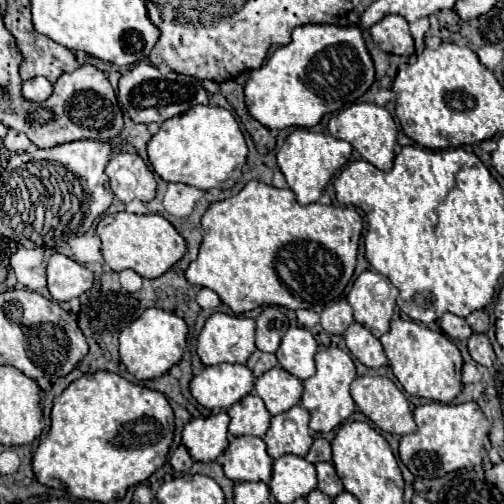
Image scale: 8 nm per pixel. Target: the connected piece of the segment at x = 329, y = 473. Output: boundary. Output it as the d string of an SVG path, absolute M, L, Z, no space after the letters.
M318 462L316 464L316 472L318 472L318 490L320 492L324 492L324 494L334 498L344 490L344 486L342 486L332 462Z

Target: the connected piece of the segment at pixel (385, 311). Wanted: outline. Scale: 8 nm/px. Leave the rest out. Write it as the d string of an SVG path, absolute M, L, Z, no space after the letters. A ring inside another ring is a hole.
M364 270L352 284L352 290L348 294L348 302L354 308L354 320L368 328L376 338L388 332L390 318L396 306L398 288L382 274ZM384 280L384 298L378 298L374 294L374 286Z

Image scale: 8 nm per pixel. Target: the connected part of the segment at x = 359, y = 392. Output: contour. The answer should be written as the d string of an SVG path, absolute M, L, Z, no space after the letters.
M358 376L350 386L350 394L380 430L390 434L410 434L416 430L412 410L398 386L384 376Z

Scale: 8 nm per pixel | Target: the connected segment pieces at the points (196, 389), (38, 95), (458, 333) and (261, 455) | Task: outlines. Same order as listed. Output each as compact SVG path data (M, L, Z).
M216 364L216 366L206 366L206 368L202 368L200 374L196 374L190 380L190 394L204 408L222 408L222 410L228 410L242 396L250 394L252 388L254 388L254 376L248 370L248 366L244 366L244 364Z
M44 76L26 80L22 86L22 94L32 102L44 102L52 94L52 90L54 90L54 84Z
M444 314L440 320L440 328L444 334L448 334L454 340L468 340L472 336L472 330L466 324L466 320L454 314Z
M258 436L230 438L222 454L224 474L234 482L270 482L272 460L266 454L266 444Z

